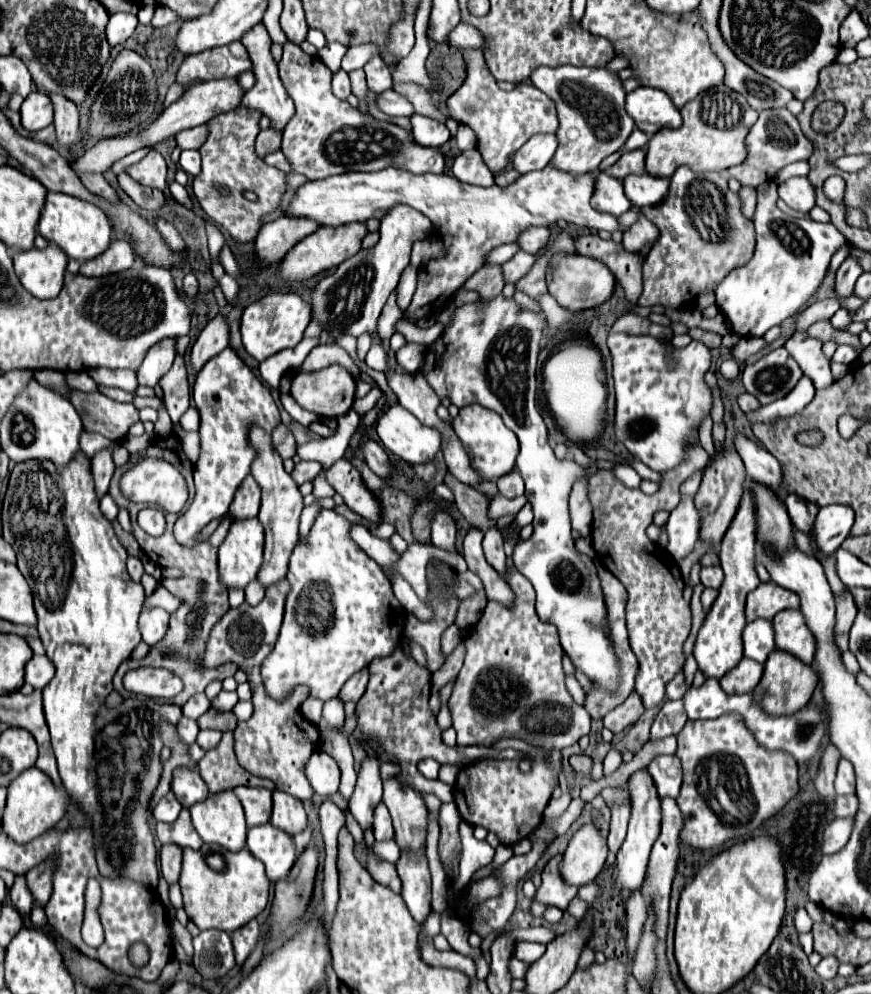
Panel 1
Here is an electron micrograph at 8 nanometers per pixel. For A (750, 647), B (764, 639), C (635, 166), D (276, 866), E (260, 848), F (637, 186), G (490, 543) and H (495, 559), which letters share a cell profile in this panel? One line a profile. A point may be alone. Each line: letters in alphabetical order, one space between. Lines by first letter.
A B
C
D E
F
G H

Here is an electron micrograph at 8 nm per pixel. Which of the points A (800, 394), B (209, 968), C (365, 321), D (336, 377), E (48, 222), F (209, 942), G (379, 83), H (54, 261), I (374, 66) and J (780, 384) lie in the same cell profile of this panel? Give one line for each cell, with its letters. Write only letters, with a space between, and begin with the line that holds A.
A
B F
C
D
E
G I
H
J

